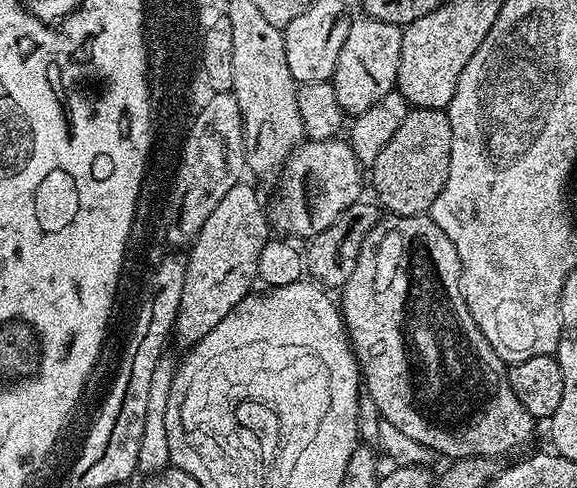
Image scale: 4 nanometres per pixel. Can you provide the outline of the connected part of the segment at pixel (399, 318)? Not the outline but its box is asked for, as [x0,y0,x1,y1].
[339,215,535,459]

